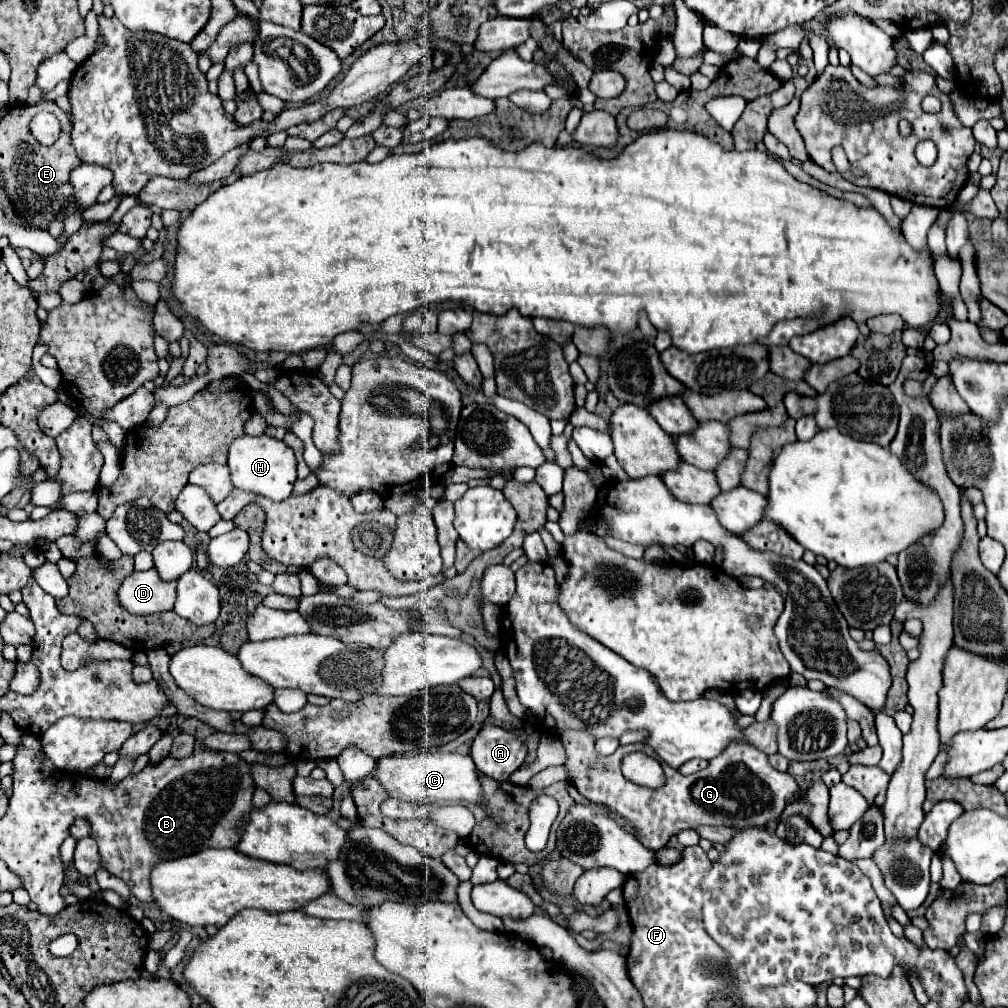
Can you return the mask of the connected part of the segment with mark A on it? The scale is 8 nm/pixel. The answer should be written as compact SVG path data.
M486 722L474 738L470 756L482 774L502 784L508 782L512 772L522 766L526 746L518 734Z

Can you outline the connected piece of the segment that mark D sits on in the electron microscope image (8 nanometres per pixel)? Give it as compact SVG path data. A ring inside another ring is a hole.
M132 572L118 588L118 604L130 614L156 614L174 608L176 582L162 582L158 572Z

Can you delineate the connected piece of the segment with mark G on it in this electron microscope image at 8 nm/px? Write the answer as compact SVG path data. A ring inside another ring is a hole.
M562 730L562 734L558 736L566 748L566 768L570 770L570 782L576 786L576 790L588 800L606 804L608 808L624 816L628 822L632 822L640 830L638 840L654 852L664 848L666 840L672 834L678 834L686 828L694 828L698 824L724 824L730 828L762 826L770 818L780 816L780 812L788 804L788 796L794 796L794 800L800 798L798 784L794 782L794 778L788 772L774 770L768 764L768 756L760 750L754 750L746 742L728 744L728 748L720 756L710 760L708 768L690 776L680 774L680 770L670 768L666 762L660 760L666 774L666 786L650 790L632 784L622 776L620 770L622 758L630 752L644 752L652 756L654 750L650 750L646 744L620 746L612 756L600 758L594 752L594 738L590 738L590 734Z

